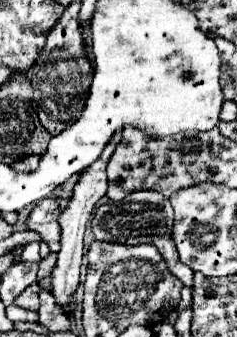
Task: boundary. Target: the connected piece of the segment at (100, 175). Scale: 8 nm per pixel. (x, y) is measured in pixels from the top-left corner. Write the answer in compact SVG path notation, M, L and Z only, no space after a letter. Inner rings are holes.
M114 133L114 137L110 139L110 143L104 147L102 155L98 157L98 161L94 161L94 165L90 165L90 169L86 169L86 171L80 175L80 179L78 179L78 183L76 183L76 187L74 187L74 195L72 195L68 207L62 211L62 215L60 215L60 219L58 219L58 221L60 221L60 227L62 227L62 241L60 241L62 249L58 251L58 263L56 263L54 271L52 271L52 295L56 297L56 303L58 303L64 311L68 311L70 297L74 295L74 291L76 291L76 287L78 287L82 253L84 253L84 243L82 243L84 229L86 229L86 225L88 225L88 221L90 221L90 217L92 217L94 205L96 205L98 199L106 193L106 165L108 165L108 161L110 161L116 145L120 143L120 137L122 137L122 133Z

